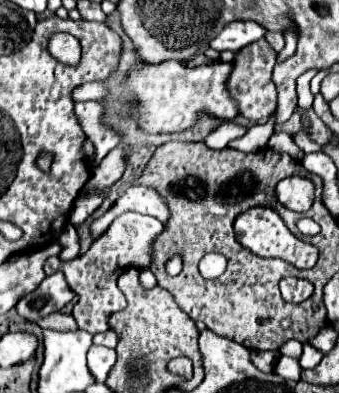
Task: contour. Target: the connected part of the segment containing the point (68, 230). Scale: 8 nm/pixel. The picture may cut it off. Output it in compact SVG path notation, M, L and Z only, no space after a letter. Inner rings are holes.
M71 223L65 225L65 229L63 229L61 237L59 237L59 243L63 247L63 251L59 255L61 259L73 259L73 257L79 255L79 237L77 237L75 227Z

